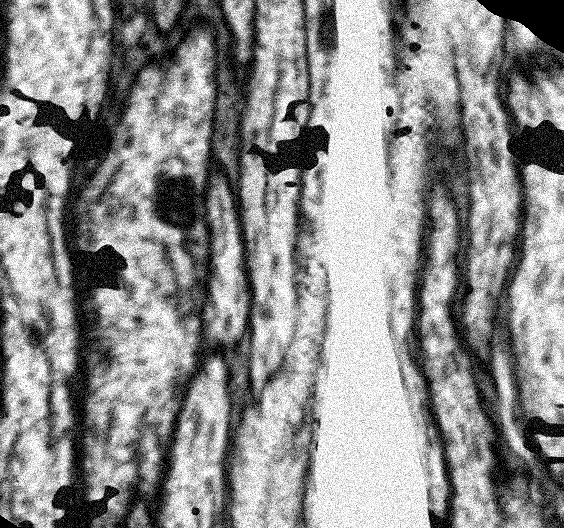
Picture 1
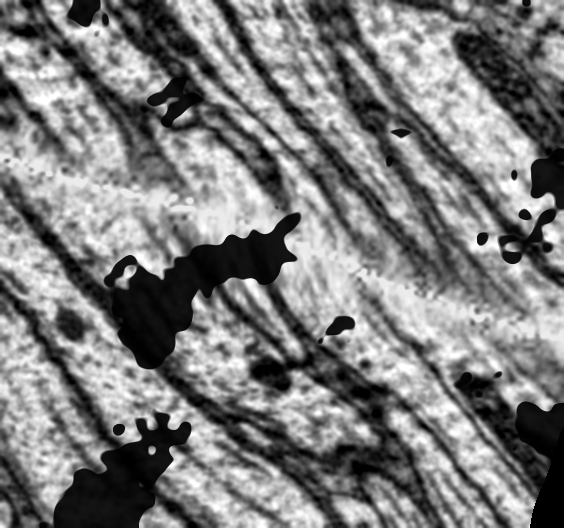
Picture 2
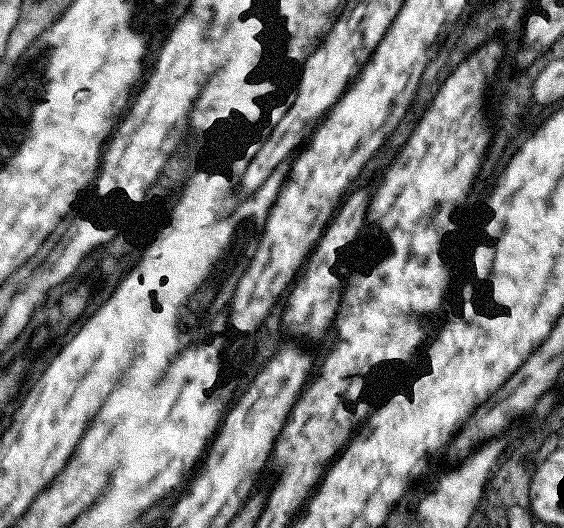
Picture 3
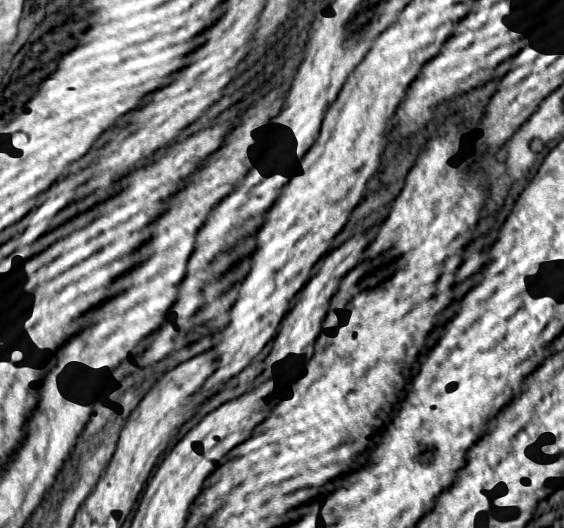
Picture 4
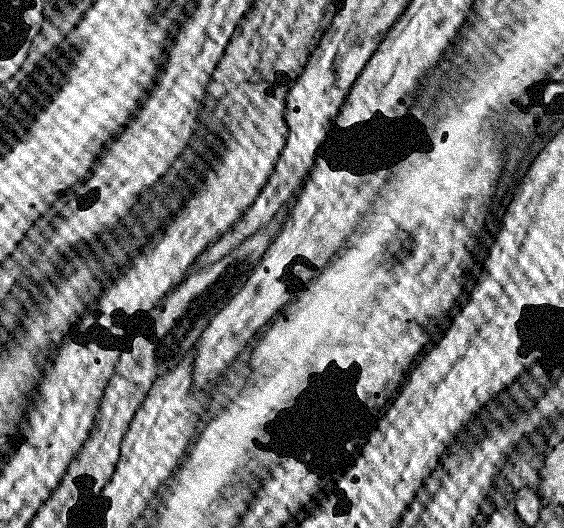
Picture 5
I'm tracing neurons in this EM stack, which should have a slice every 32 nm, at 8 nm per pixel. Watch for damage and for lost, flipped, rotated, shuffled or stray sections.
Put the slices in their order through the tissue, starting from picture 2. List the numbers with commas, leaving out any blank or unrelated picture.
2, 4, 1, 5, 3

